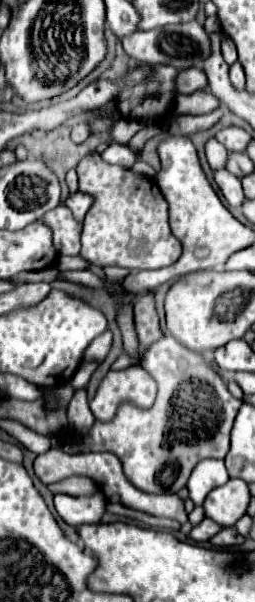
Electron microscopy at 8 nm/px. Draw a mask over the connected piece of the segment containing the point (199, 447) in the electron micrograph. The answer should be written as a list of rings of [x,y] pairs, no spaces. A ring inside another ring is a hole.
[[[171,335],[161,337],[149,349],[143,353],[141,367],[157,381],[157,399],[149,409],[139,409],[137,405],[129,405],[129,401],[123,401],[117,407],[117,415],[109,423],[99,423],[89,429],[87,437],[73,437],[73,439],[63,439],[63,437],[53,437],[51,447],[61,449],[65,453],[85,453],[85,451],[109,451],[119,457],[123,463],[123,471],[127,479],[137,487],[143,489],[145,493],[177,493],[181,487],[185,487],[193,467],[207,457],[217,457],[223,459],[229,451],[229,433],[233,427],[233,419],[237,415],[237,399],[227,391],[225,381],[205,363],[205,359],[199,353],[193,353],[185,349],[179,341],[175,341]]]

